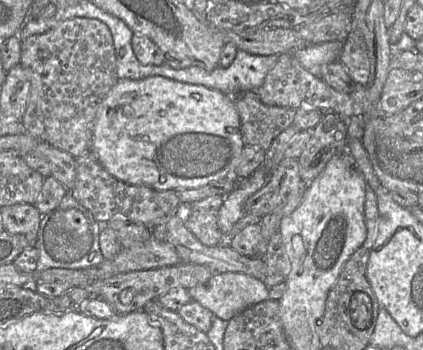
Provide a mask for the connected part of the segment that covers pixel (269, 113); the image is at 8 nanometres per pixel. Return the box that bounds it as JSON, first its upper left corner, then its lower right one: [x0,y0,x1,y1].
[233,91,296,151]

